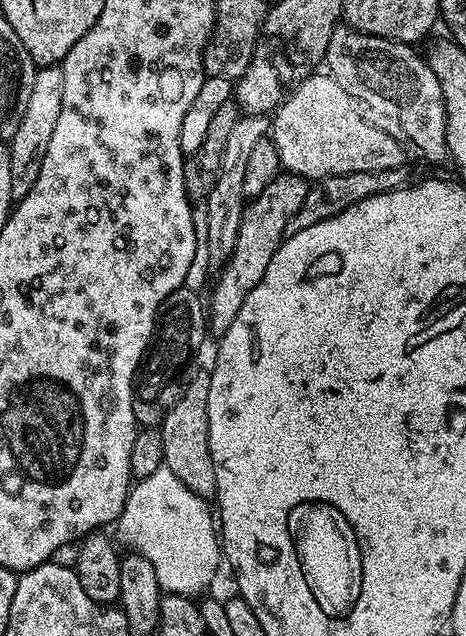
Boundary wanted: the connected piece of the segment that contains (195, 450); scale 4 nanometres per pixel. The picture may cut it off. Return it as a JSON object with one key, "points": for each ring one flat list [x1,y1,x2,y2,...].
{"points":[[204,370,190,376,187,377,178,402,170,406,166,418,158,425,162,434,164,467,169,468,182,481,182,486,194,490,194,494,198,494,203,500,211,501,216,494,214,462,210,454,210,418,208,417,212,373]]}

